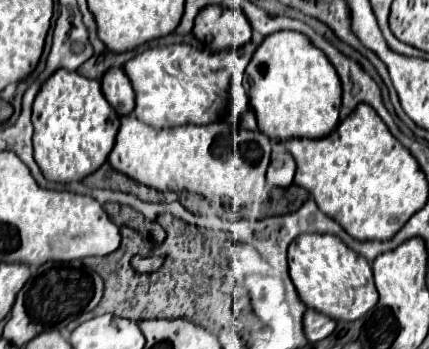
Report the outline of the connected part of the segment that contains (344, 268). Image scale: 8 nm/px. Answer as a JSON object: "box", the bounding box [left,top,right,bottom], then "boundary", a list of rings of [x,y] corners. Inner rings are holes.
{"box":[288,233,378,321],"boundary":[[[306,233],[306,235],[296,237],[288,247],[288,267],[290,267],[290,277],[294,281],[294,287],[302,299],[302,303],[308,309],[320,311],[320,313],[324,313],[336,321],[356,321],[376,305],[378,295],[376,295],[376,287],[372,283],[372,269],[370,269],[368,261],[362,255],[354,255],[334,235]]]}

